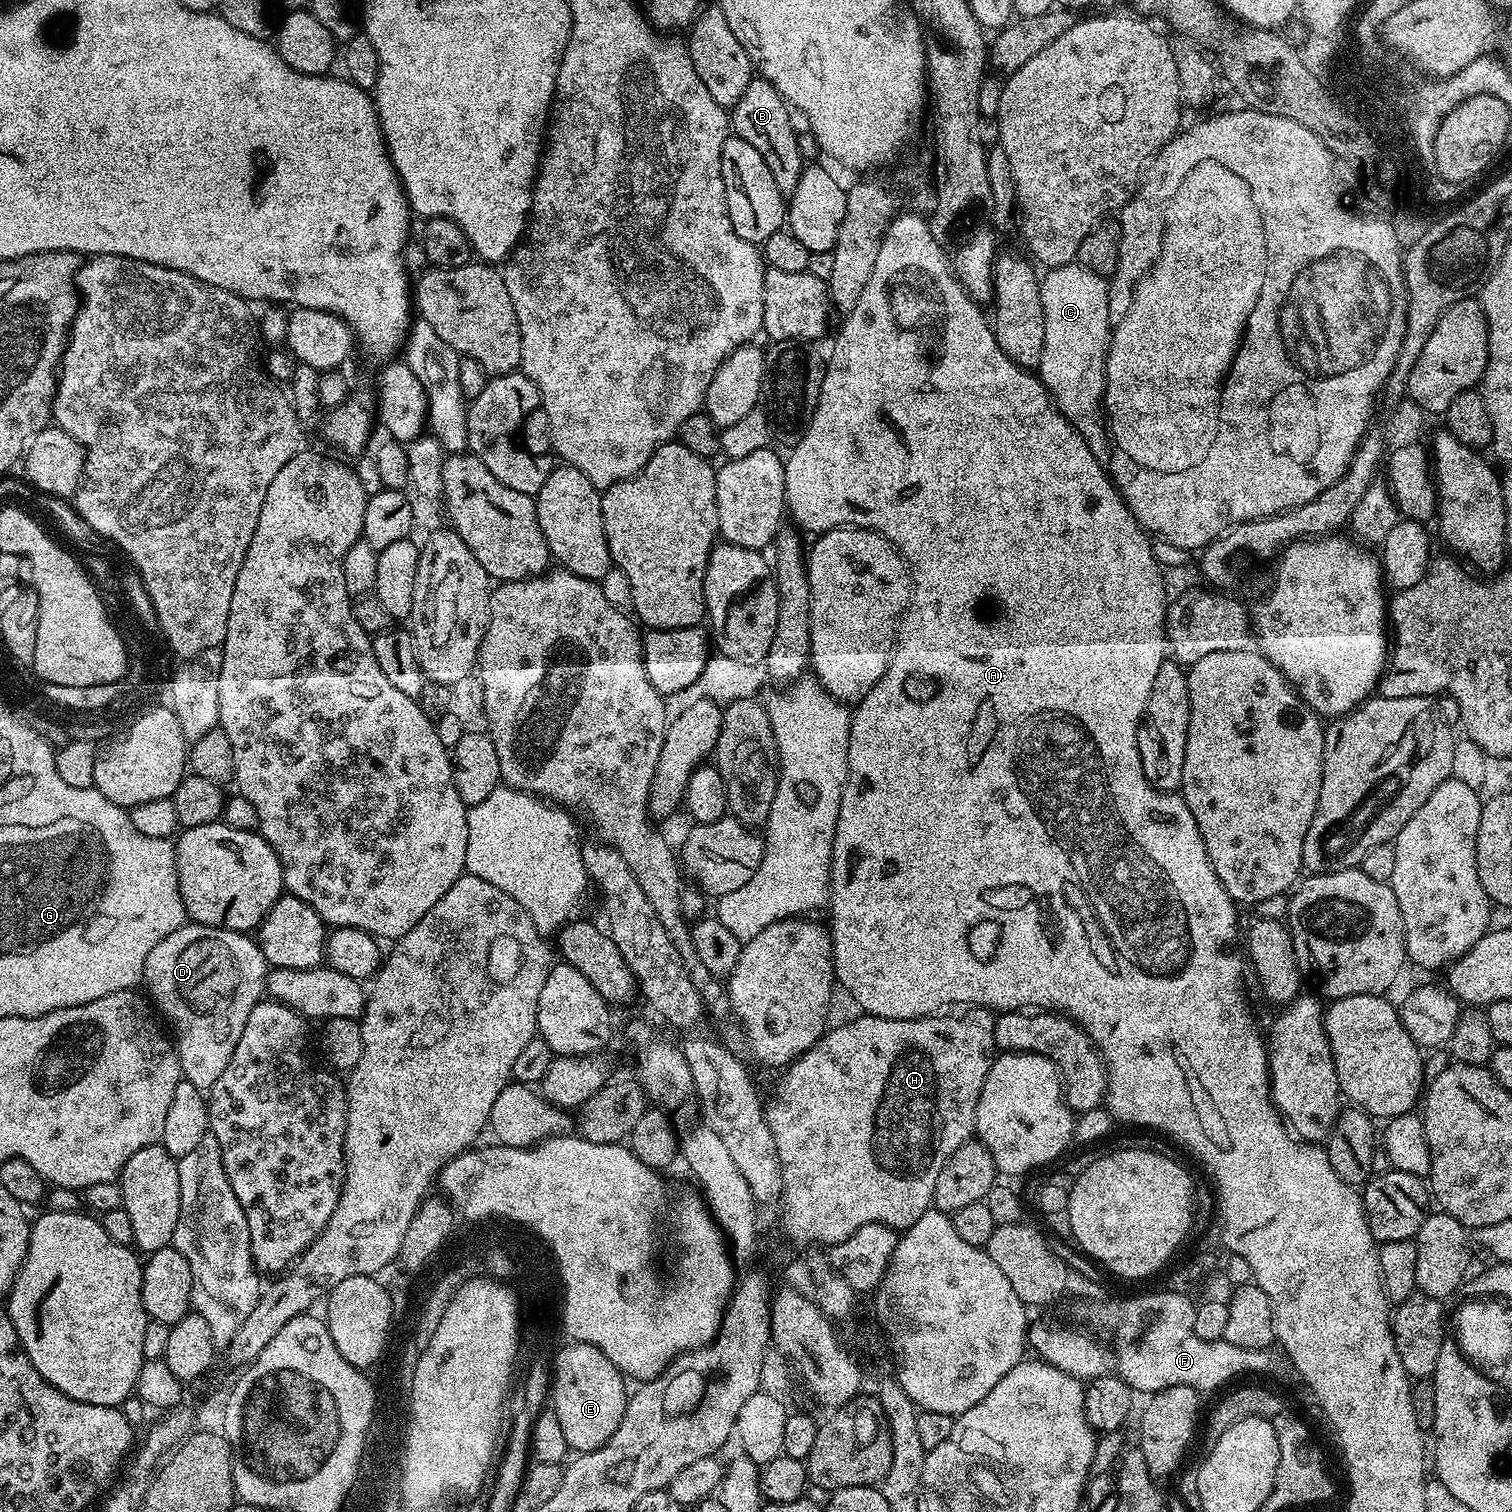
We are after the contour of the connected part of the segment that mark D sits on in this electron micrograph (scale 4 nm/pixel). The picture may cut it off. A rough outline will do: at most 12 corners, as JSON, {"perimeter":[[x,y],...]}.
{"perimeter":[[187,923],[142,982],[212,1088],[265,999],[251,935]]}

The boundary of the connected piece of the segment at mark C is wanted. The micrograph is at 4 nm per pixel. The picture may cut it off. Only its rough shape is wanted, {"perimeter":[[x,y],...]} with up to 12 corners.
{"perimeter":[[1078,262],[1040,283],[1038,375],[1108,466],[1109,281]]}

